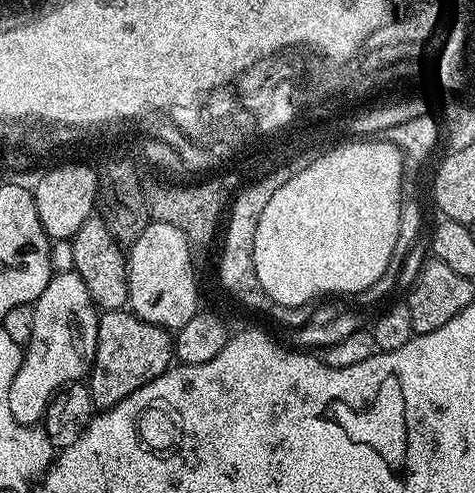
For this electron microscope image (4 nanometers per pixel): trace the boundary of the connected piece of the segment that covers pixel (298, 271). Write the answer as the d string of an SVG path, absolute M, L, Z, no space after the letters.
M384 140L378 147L373 143L354 143L349 147L336 147L335 150L329 151L328 155L317 159L310 169L300 171L294 178L287 178L284 187L280 187L264 207L263 214L260 215L255 227L254 270L258 280L257 288L262 289L276 304L286 305L296 310L300 305L329 298L331 296L329 293L357 295L360 291L364 291L364 287L372 287L372 283L376 283L376 279L384 275L384 267L388 267L388 259L392 259L392 251L396 247L396 239L400 231L400 211L403 202L402 153L397 146Z

